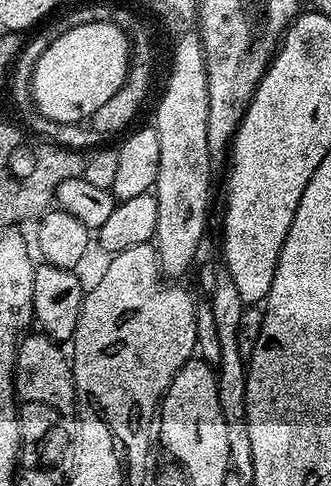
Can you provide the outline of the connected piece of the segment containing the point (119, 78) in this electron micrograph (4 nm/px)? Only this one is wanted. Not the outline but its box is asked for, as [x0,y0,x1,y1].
[31,21,130,124]

